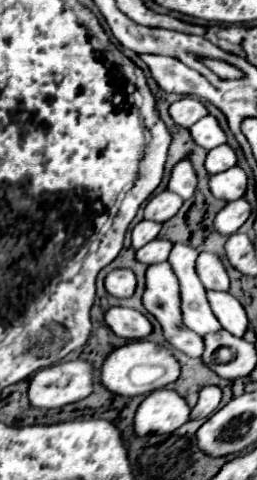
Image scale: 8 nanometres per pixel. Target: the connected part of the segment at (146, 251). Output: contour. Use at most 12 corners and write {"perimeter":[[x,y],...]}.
{"perimeter":[[154,239],[136,251],[136,259],[154,265],[168,259],[174,243]]}

